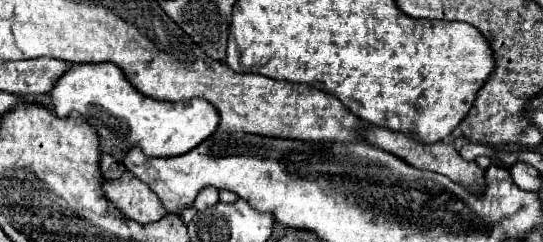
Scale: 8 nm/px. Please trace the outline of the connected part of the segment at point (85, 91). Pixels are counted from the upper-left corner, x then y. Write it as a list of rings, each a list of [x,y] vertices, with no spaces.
[[[84,63],[72,65],[68,73],[58,79],[50,99],[58,117],[68,117],[72,111],[90,119],[92,127],[102,139],[102,153],[110,153],[122,161],[122,155],[130,147],[140,147],[148,157],[176,157],[192,151],[204,139],[208,139],[218,123],[220,115],[212,103],[194,97],[188,101],[156,101],[142,95],[126,79],[116,63]]]

